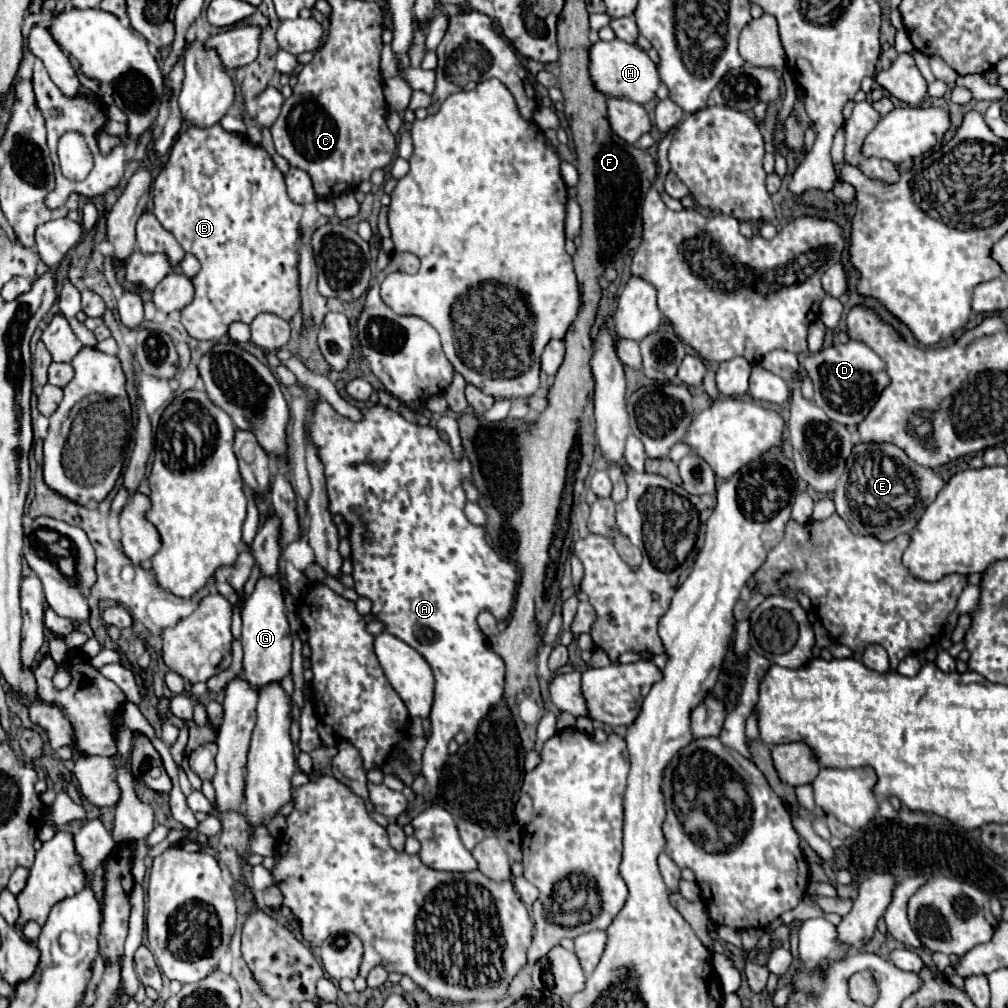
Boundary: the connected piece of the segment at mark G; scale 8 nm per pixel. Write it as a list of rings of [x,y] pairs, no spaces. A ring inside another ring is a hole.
[[[279,576],[271,580],[259,578],[255,592],[249,596],[243,608],[243,680],[253,688],[261,690],[267,684],[281,682],[291,674],[291,632],[289,622],[285,618],[285,602],[279,584]]]

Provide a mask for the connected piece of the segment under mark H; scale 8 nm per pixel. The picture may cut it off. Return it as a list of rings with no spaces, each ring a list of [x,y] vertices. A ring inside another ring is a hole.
[[[619,38],[609,42],[595,42],[589,48],[589,74],[599,92],[613,98],[627,98],[637,104],[645,104],[655,98],[659,88],[659,76],[653,60],[637,44],[627,44]]]

